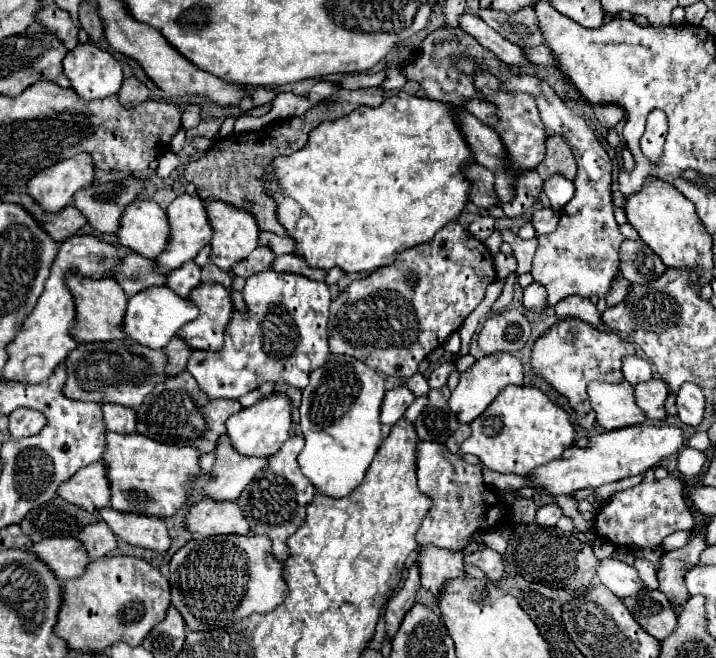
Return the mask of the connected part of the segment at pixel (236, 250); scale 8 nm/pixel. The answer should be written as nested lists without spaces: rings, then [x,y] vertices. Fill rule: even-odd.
[[[208,202],[208,218],[212,220],[212,262],[230,272],[240,260],[248,258],[250,252],[258,246],[260,228],[250,212],[242,208],[232,208],[224,202]]]

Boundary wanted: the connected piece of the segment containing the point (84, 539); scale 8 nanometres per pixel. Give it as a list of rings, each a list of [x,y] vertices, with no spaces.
[[[98,520],[96,524],[88,524],[88,528],[84,528],[84,532],[80,532],[78,540],[86,546],[86,550],[88,550],[92,560],[102,558],[110,550],[118,548],[116,536],[108,528],[108,524],[104,524],[104,520]]]

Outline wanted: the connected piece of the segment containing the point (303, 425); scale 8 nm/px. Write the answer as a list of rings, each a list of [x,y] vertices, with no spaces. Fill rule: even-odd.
[[[330,354],[326,364],[312,372],[310,384],[302,390],[300,430],[306,446],[298,464],[318,492],[342,498],[362,482],[382,442],[380,404],[384,392],[384,378],[354,356]]]

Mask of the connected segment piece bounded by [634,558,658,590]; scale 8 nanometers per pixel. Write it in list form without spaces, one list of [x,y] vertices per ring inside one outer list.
[[[636,558],[636,560],[634,560],[634,568],[640,572],[642,580],[644,580],[652,590],[658,588],[658,582],[656,582],[656,578],[654,578],[654,564],[652,564],[650,560],[646,560],[646,558]]]

